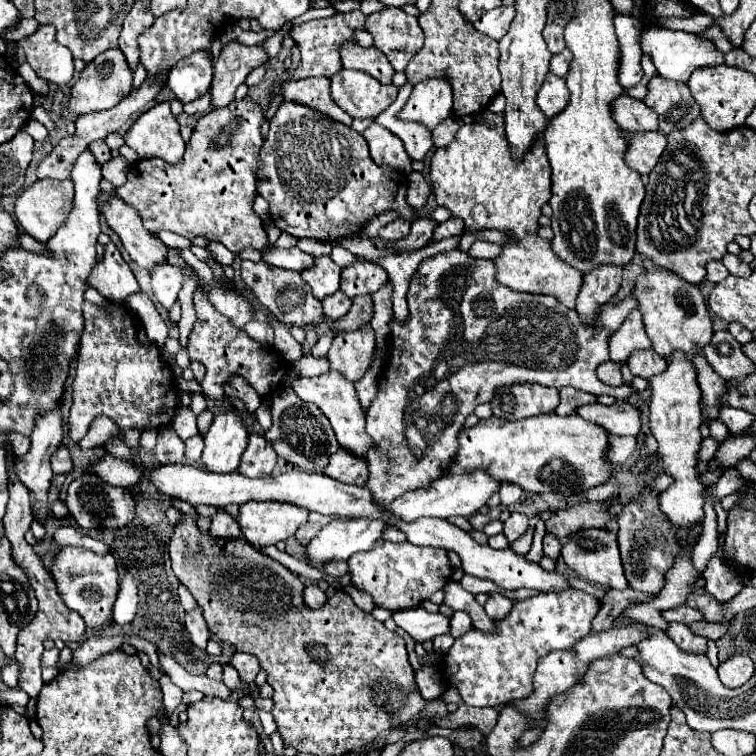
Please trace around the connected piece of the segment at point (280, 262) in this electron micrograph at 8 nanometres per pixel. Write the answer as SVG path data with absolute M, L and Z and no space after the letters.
M273 246L267 254L263 254L263 260L273 264L273 266L279 266L279 268L285 268L285 270L307 270L309 266L313 266L315 262L315 256L299 250L299 248L277 248Z

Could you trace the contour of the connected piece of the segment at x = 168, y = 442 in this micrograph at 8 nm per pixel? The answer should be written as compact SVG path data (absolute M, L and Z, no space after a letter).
M171 424L159 430L157 446L155 446L155 450L153 450L153 458L155 458L155 464L157 464L157 466L185 462L185 444L183 444L183 440L175 434L175 430L173 430Z

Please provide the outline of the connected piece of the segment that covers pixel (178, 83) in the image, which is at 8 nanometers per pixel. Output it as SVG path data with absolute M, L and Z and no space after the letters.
M191 54L173 66L167 78L167 86L183 104L203 96L213 80L213 54Z

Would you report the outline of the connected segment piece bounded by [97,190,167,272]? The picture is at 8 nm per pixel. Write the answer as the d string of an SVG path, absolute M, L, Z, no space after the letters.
M101 190L101 194L97 196L97 206L107 224L119 234L131 260L141 268L151 272L167 258L167 248L163 246L163 242L157 240L149 230L145 230L137 210L133 210L133 206L127 206L127 202L121 202L117 194Z

